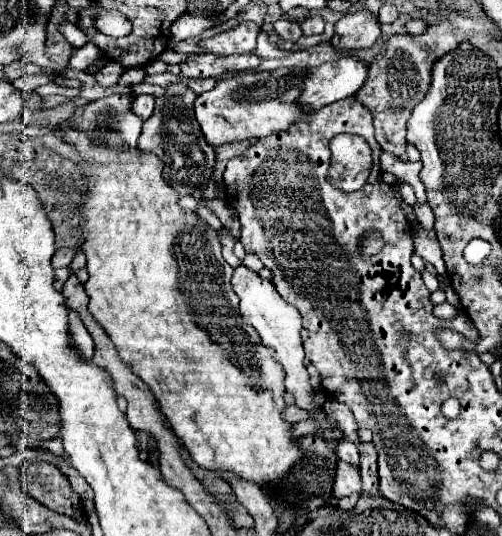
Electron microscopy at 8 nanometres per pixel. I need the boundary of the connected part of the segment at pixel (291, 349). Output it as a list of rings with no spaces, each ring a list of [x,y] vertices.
[[[239,265],[235,271],[233,271],[233,279],[231,279],[231,285],[233,285],[233,291],[235,295],[239,297],[241,305],[241,315],[243,319],[253,325],[261,337],[261,343],[269,349],[275,351],[275,361],[283,367],[285,371],[285,389],[289,393],[293,393],[295,397],[295,403],[297,407],[305,409],[307,413],[311,413],[311,419],[317,423],[317,435],[321,439],[325,439],[325,443],[329,443],[329,447],[333,449],[333,453],[337,453],[337,447],[339,447],[339,441],[345,437],[343,429],[333,423],[323,407],[317,407],[317,403],[313,401],[313,389],[309,385],[309,375],[307,375],[307,369],[305,369],[305,363],[303,363],[303,339],[301,339],[301,331],[303,331],[303,325],[301,325],[301,315],[299,311],[289,305],[285,299],[281,299],[281,295],[277,293],[277,289],[273,287],[273,283],[269,279],[261,279],[255,271],[249,271],[247,267]]]

